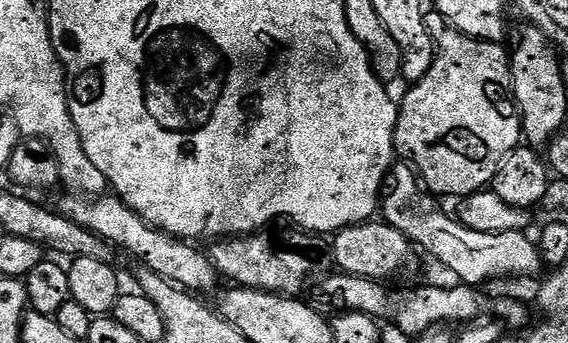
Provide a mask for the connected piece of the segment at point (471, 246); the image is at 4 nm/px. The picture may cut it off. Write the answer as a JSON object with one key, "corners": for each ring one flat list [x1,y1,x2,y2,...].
{"corners":[[407,163,393,164,390,170,390,184,382,197,382,219,390,227,402,231,406,239,413,246,429,249,436,261,441,261,450,272,456,276,455,280,461,285,473,287,483,286,483,281,496,281,499,277,532,277,542,269,540,250,537,242,528,238,527,232,503,233,502,235,482,235,482,231,470,231,455,216,447,217,439,209,437,198,424,188,417,172]]}

